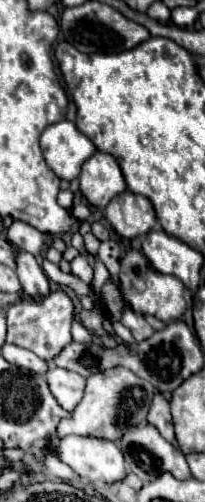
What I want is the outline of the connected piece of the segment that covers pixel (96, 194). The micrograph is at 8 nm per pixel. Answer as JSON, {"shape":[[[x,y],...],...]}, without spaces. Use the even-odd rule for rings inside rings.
{"shape":[[[108,152],[92,154],[80,172],[80,190],[84,198],[98,208],[104,208],[114,196],[126,190],[118,160]]]}

